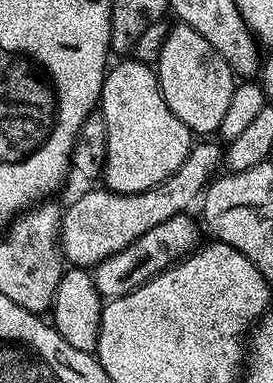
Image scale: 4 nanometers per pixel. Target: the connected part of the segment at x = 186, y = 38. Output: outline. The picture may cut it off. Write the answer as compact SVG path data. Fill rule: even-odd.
M179 22L173 23L162 42L162 52L158 54L154 71L162 98L166 98L166 106L174 110L176 117L182 118L193 134L215 133L219 129L238 80L222 54L218 54L218 50L214 50L198 30Z

